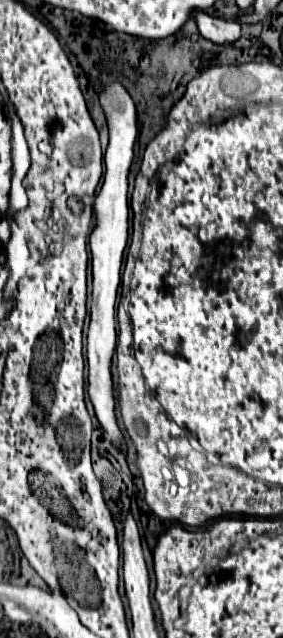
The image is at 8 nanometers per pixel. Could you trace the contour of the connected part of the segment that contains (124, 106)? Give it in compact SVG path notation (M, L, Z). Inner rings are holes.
M113 81L99 93L103 111L109 121L109 147L105 153L105 179L103 187L95 199L95 213L97 225L89 237L91 245L91 267L93 267L93 291L91 291L91 323L87 333L87 393L93 403L95 415L103 429L103 439L109 441L121 455L127 453L123 433L117 425L115 417L115 393L113 393L113 375L111 375L111 359L117 341L117 311L115 311L115 297L121 279L121 259L123 249L127 245L127 175L133 161L133 145L137 139L137 113L127 89Z

